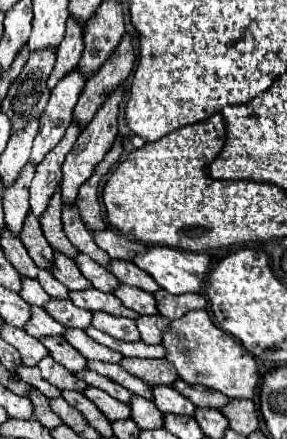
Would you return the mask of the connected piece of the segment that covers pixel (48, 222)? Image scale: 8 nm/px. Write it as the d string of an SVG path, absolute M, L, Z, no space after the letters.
M58 184L58 192L54 192L46 212L42 214L42 220L38 220L38 222L40 222L40 228L42 228L48 244L54 250L60 250L62 254L66 254L68 258L74 258L74 252L78 252L78 250L66 238L66 234L62 230L60 214L62 214L62 192L60 192L60 184Z

